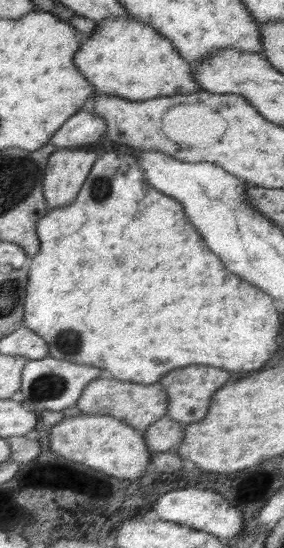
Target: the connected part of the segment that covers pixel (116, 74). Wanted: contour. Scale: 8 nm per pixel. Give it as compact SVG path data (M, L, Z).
M111 17L97 21L94 30L75 53L75 63L99 87L99 94L141 101L203 90L194 82L193 63L183 59L170 40L149 24L133 17Z

